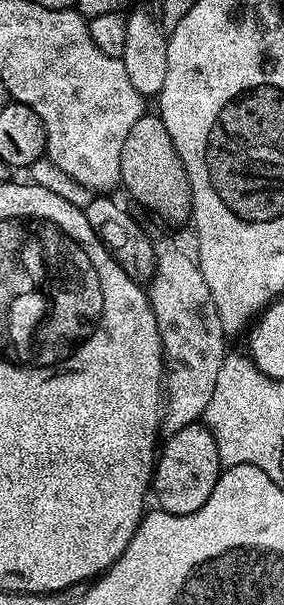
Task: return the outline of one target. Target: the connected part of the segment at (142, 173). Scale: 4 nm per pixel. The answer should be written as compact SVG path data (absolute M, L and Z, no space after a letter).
M145 112L131 127L120 153L120 185L143 206L150 206L161 214L166 214L173 222L190 221L193 213L193 193L191 180L187 180L187 168L171 144L167 124L163 124L160 113Z

